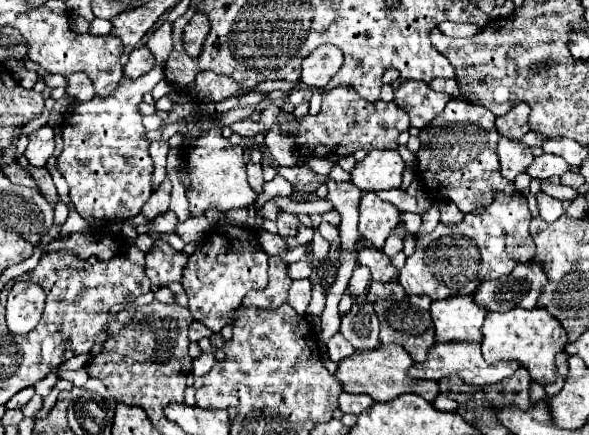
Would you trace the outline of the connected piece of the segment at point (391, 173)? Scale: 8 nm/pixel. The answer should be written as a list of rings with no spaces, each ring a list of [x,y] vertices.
[[[395,149],[371,151],[351,169],[351,183],[361,191],[399,189],[405,161]]]

